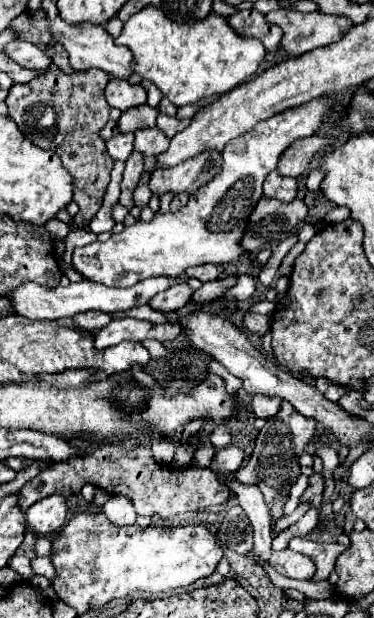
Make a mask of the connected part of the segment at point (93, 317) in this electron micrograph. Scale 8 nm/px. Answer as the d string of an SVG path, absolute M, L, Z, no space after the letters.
M81 312L81 314L73 316L73 320L75 320L77 328L97 332L97 330L101 330L103 326L107 326L111 322L111 316L105 314L105 312Z

